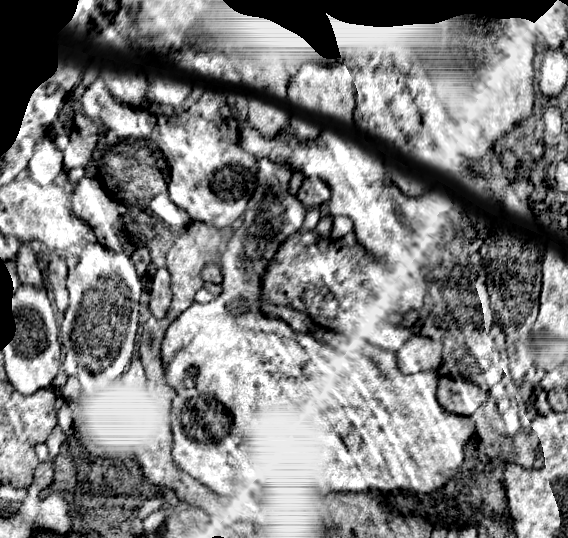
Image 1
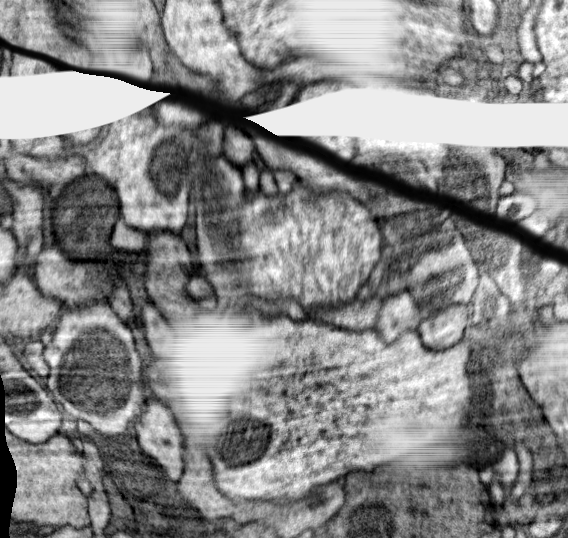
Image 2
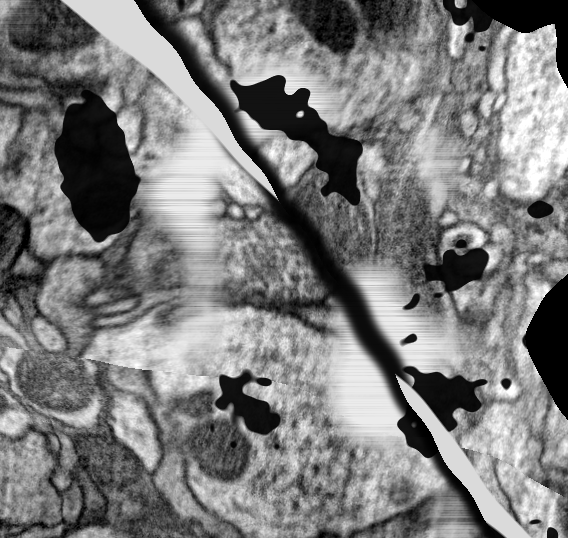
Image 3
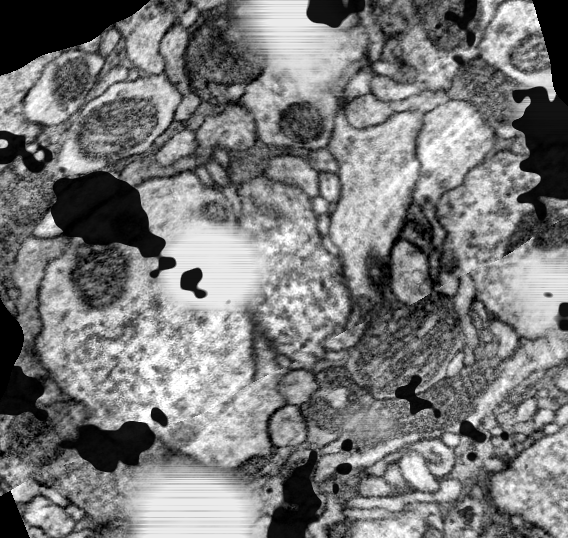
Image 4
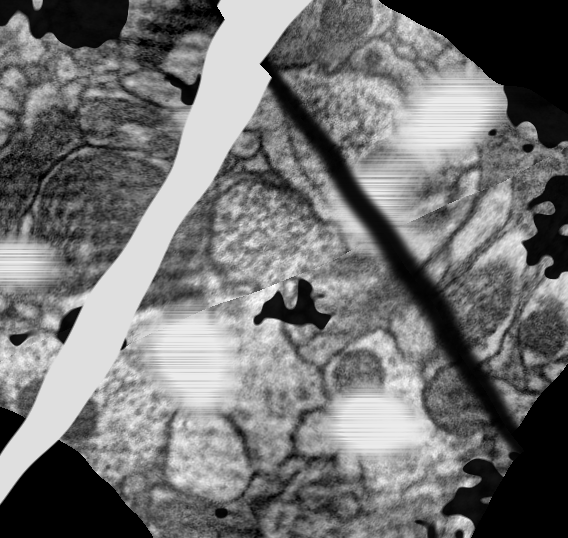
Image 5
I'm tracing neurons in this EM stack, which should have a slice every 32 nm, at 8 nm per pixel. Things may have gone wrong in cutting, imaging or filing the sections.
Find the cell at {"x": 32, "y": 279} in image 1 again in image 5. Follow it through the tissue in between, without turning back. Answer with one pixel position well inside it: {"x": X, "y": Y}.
{"x": 537, "y": 383}

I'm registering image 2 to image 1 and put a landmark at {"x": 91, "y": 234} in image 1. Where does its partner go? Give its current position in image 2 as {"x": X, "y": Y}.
{"x": 64, "y": 309}

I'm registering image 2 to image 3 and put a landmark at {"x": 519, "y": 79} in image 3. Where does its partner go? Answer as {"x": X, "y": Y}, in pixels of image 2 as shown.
{"x": 553, "y": 53}

